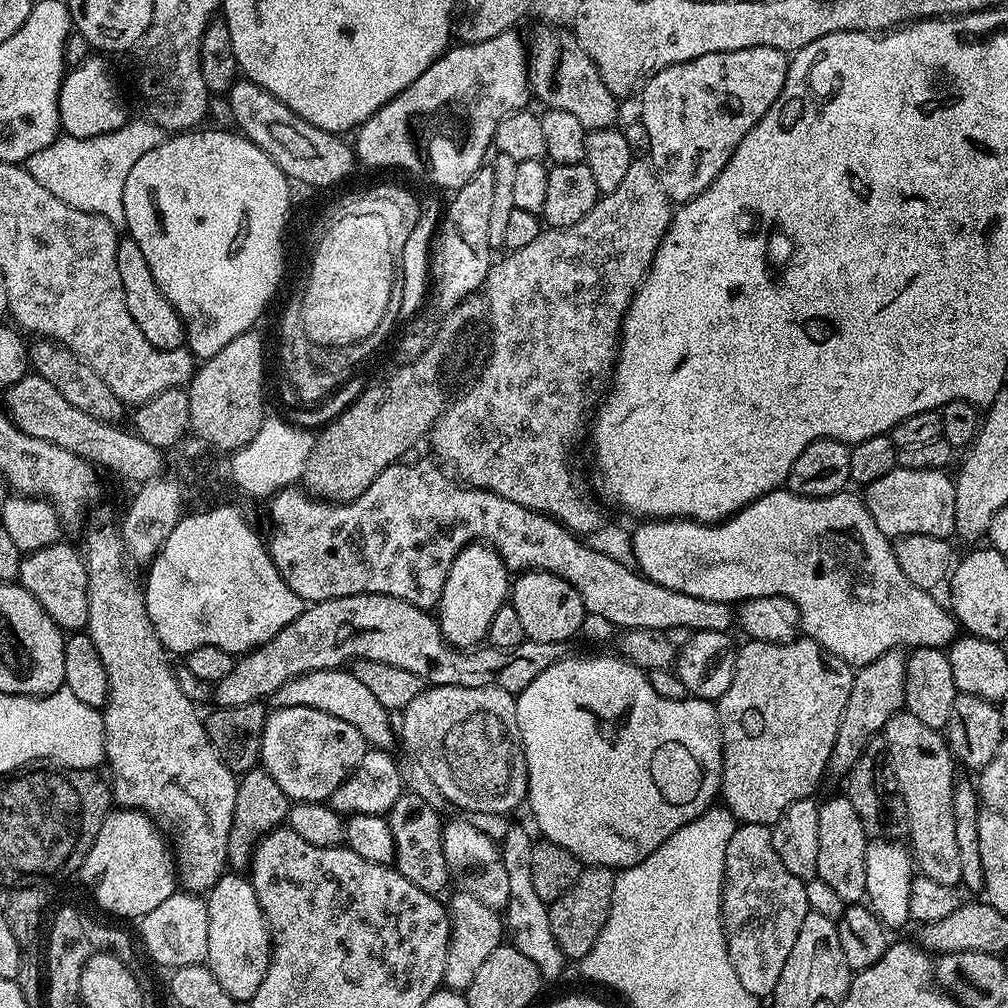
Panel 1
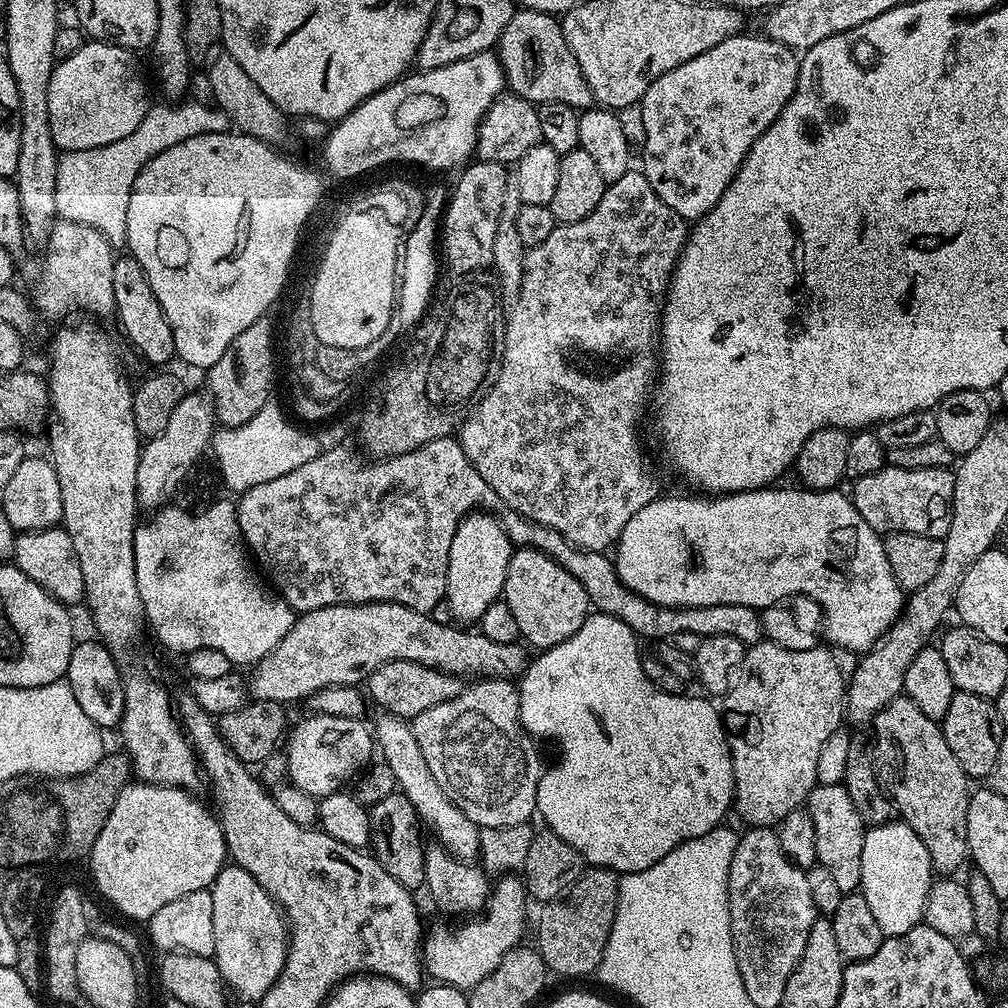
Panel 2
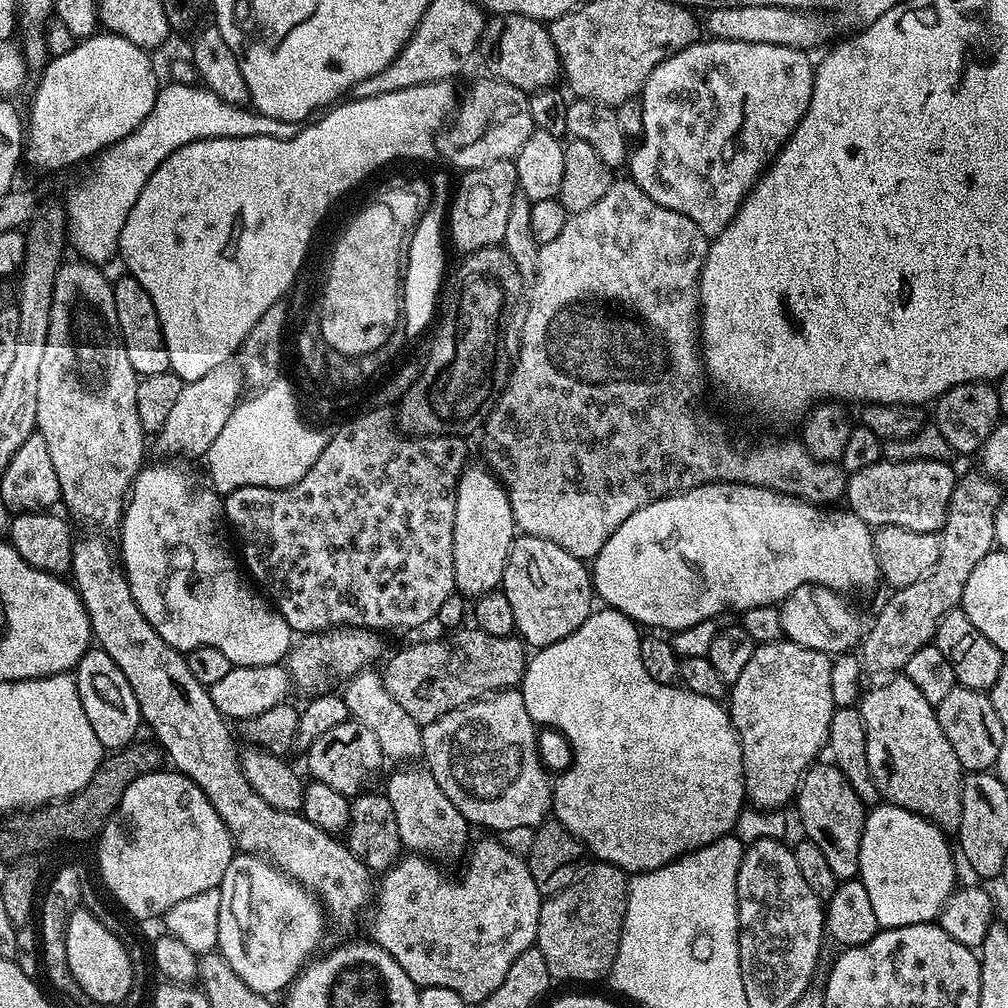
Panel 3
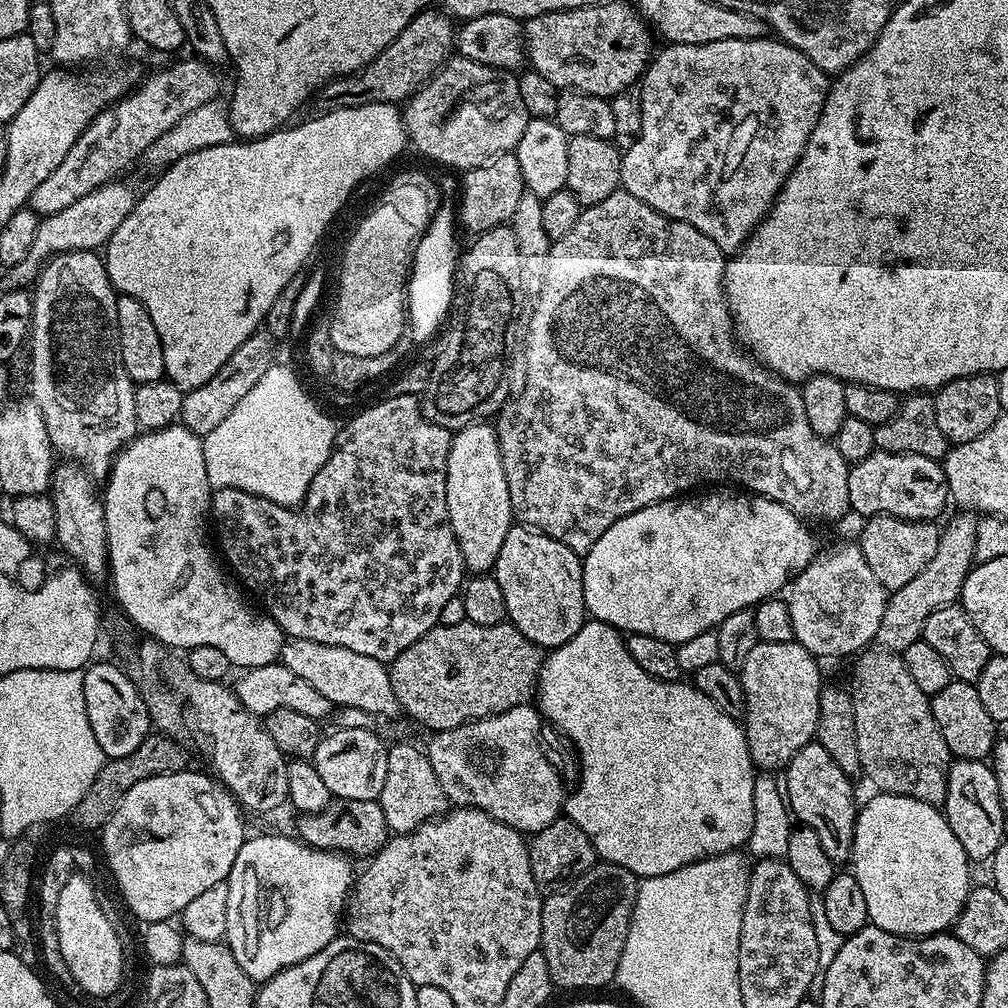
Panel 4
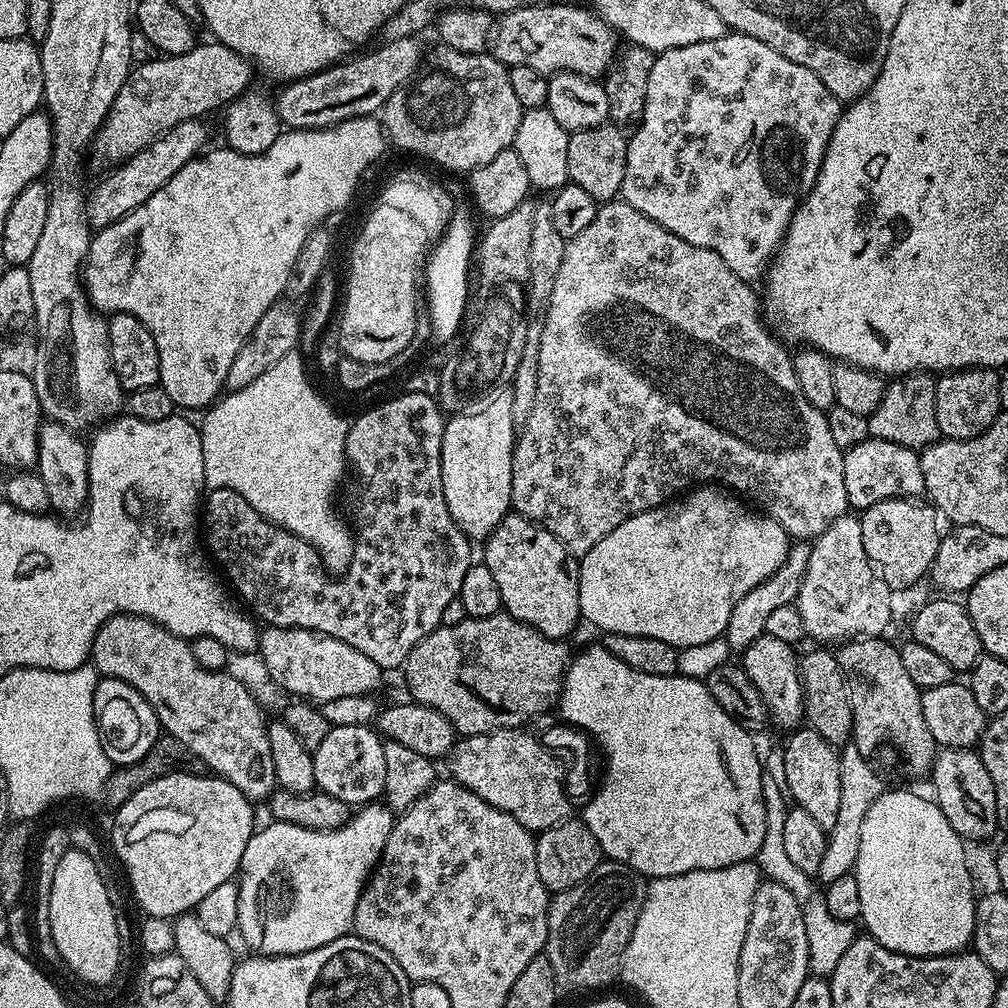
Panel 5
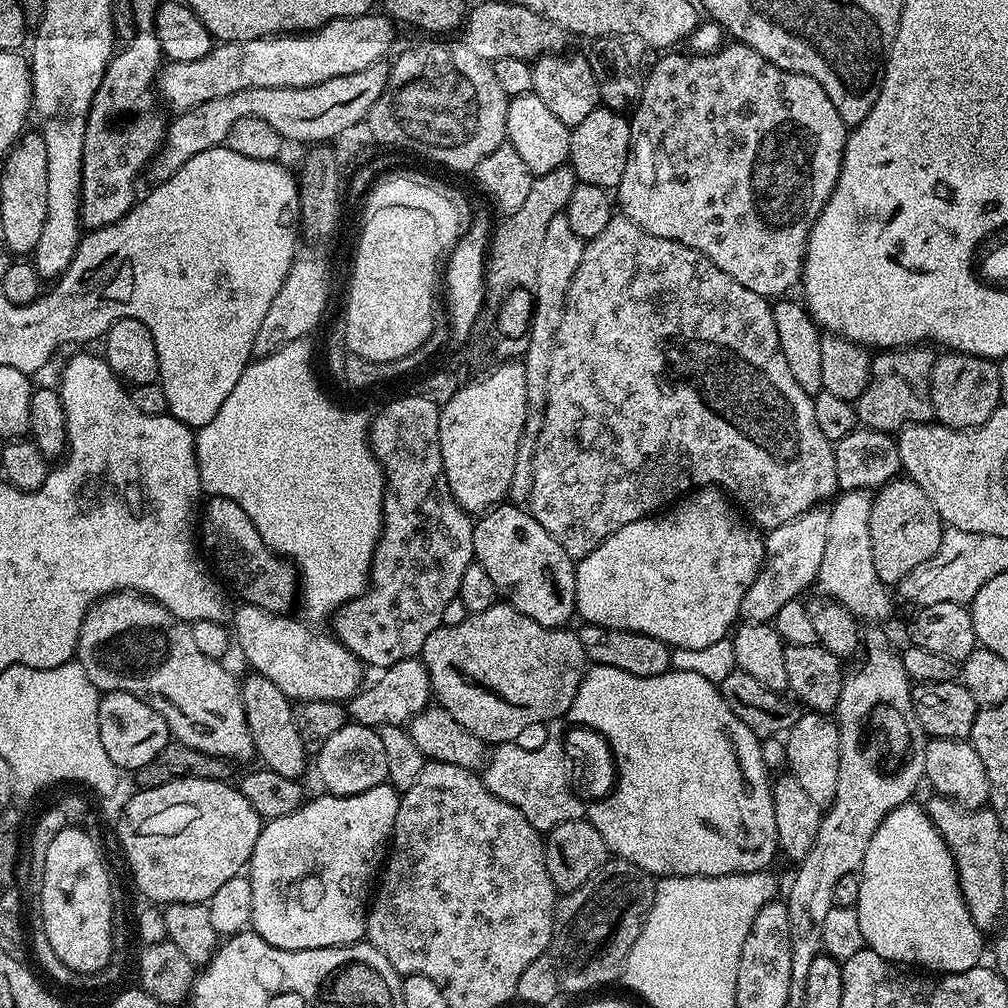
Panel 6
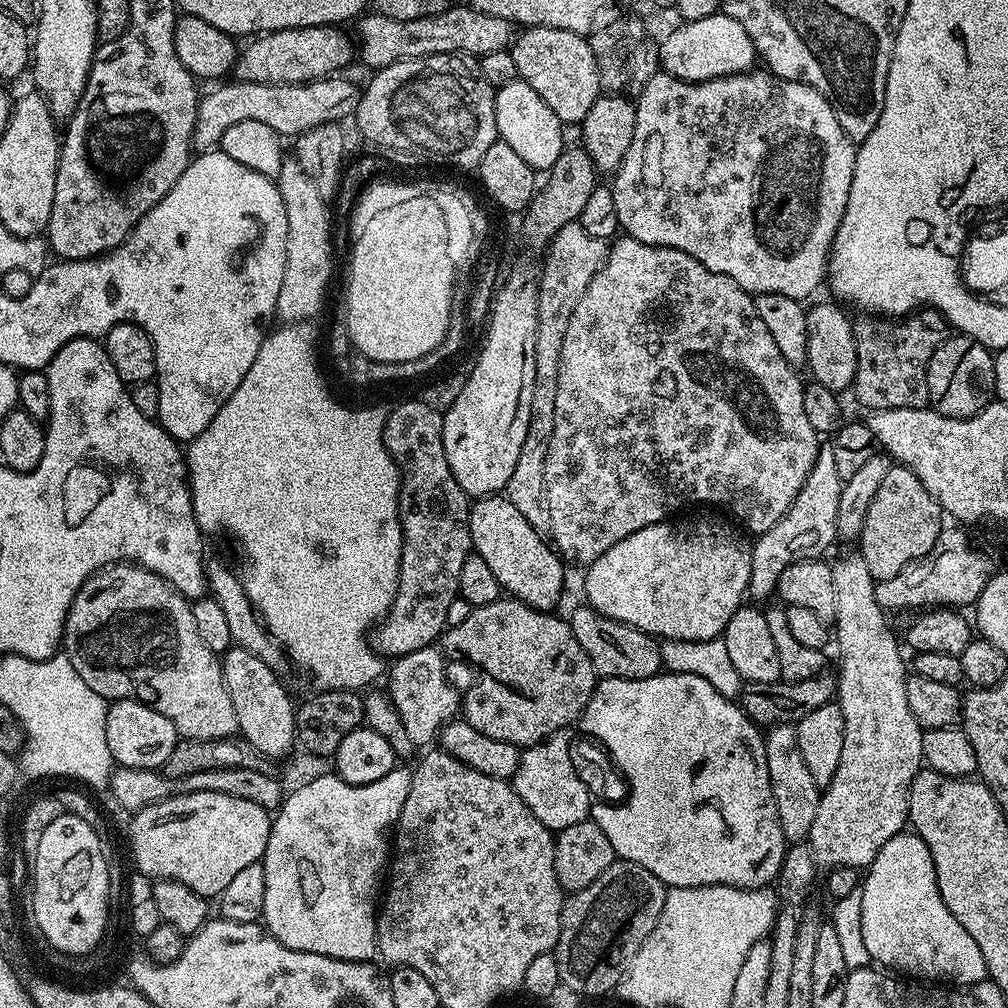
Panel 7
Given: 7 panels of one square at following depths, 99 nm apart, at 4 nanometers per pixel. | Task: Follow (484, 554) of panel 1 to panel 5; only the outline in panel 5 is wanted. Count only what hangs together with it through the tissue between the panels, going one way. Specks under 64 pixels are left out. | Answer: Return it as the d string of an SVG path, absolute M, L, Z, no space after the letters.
M504 394L445 419L442 434L442 494L446 494L446 506L454 522L469 541L487 540L498 522L509 515L512 508L512 450L516 446L517 435L512 401Z

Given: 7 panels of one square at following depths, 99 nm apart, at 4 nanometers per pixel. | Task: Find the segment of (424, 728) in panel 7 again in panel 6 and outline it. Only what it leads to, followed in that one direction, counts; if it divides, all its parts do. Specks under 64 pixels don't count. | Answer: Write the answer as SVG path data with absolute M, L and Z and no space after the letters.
M419 658L394 662L394 666L383 669L372 685L361 687L360 691L347 701L346 712L355 723L379 730L387 724L407 725L409 721L429 707L433 699L432 687L424 661Z

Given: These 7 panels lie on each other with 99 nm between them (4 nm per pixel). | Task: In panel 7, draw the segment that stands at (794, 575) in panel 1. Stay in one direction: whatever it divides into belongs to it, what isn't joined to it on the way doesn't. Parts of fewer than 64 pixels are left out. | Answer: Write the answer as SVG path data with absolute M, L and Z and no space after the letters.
M669 518L661 524L651 524L610 546L602 558L598 558L593 564L587 565L584 576L584 596L587 607L593 608L603 616L614 618L623 624L634 626L642 630L648 636L654 636L661 641L665 640L714 640L724 635L724 628L728 625L728 619L742 607L746 600L748 583L750 582L750 558L752 550L749 541L744 541L734 529L728 524L723 524L720 520L680 520Z

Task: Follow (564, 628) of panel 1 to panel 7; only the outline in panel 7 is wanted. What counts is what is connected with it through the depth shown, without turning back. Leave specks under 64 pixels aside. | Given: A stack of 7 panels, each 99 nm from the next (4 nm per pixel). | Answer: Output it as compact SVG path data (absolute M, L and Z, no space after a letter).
M507 495L479 497L468 509L472 552L490 566L494 578L509 597L518 599L539 612L552 612L564 592L565 561L559 552L518 511Z

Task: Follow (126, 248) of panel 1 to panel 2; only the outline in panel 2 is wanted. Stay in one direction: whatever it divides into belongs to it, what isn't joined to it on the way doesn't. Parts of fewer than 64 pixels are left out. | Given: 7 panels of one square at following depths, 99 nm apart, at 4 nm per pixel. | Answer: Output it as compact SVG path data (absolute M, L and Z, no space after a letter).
M130 254L117 255L114 262L114 306L115 319L120 319L121 330L128 335L129 342L136 347L136 352L142 359L156 364L152 366L168 366L171 365L168 364L171 360L177 359L170 322L166 322L162 306L158 306L158 298L154 290L150 290L146 270L142 270L142 266L138 266L138 262Z

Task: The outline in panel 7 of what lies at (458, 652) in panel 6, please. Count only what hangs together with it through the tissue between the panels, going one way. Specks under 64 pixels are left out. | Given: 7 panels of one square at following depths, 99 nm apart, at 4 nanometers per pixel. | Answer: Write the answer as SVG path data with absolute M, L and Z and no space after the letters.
M501 598L490 602L481 608L473 608L468 618L463 619L458 626L453 628L445 627L439 641L439 647L442 649L445 657L449 661L465 660L468 664L477 664L480 667L480 680L476 680L468 689L462 692L462 720L469 723L475 730L480 730L489 738L501 739L502 742L512 743L517 746L531 746L545 740L546 737L554 735L560 728L568 728L579 721L580 716L586 710L586 702L590 702L592 692L596 689L598 677L590 658L586 658L586 650L578 646L578 638L574 638L574 630L567 619L556 616L552 612L539 612L529 604L515 598Z

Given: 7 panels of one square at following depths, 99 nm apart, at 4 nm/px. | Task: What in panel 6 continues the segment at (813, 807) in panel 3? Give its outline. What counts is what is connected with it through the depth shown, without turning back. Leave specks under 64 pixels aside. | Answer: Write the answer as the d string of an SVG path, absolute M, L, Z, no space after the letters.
M805 711L786 733L784 756L788 759L787 771L806 790L815 804L827 806L838 790L838 762L840 761L840 727L831 715Z

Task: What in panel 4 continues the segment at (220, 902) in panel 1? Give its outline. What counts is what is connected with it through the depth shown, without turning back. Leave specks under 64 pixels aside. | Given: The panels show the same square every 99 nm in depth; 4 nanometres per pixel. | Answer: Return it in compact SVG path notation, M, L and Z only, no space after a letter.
M256 836L245 839L244 844L238 850L238 858L234 858L234 866L230 866L230 874L226 881L228 886L228 898L226 900L226 943L228 949L238 958L238 966L246 970L246 974L254 982L263 982L274 978L282 970L286 970L295 964L301 964L306 958L318 954L331 940L338 935L336 920L341 919L346 907L346 901L350 895L350 889L354 883L353 861L339 852L324 852L321 848L311 848L310 845L301 842L299 839L288 836Z

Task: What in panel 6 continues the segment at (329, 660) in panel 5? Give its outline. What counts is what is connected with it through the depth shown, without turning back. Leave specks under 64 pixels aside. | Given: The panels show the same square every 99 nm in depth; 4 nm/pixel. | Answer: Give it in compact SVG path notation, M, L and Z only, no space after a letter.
M241 603L233 611L230 617L230 631L234 637L235 647L240 648L242 655L248 659L248 664L253 673L257 676L270 678L282 694L286 694L289 700L299 702L302 700L339 700L347 702L360 691L365 669L349 648L345 648L338 640L329 636L323 636L315 632L303 619L291 620L293 617L288 614L277 614L262 610L256 604Z

